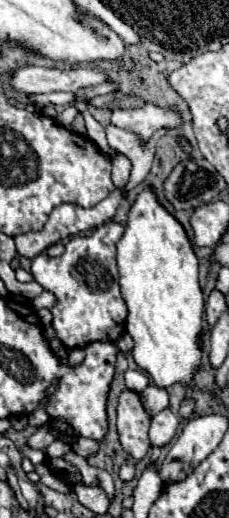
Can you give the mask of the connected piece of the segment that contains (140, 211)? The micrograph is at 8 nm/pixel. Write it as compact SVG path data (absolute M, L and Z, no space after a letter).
M144 187L134 199L126 231L116 247L119 285L128 305L126 331L136 343L134 361L148 371L156 387L188 383L200 365L204 297L198 283L198 259L182 223L158 203L152 187Z

